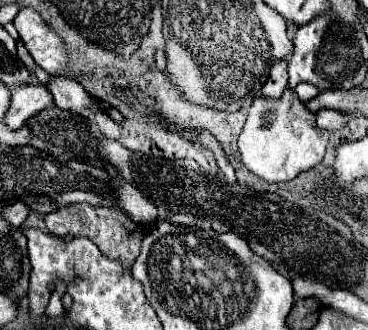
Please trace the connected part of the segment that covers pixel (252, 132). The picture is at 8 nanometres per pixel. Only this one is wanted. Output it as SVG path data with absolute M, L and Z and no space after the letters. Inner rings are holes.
M285 90L279 100L255 98L247 122L239 134L241 162L247 170L267 182L293 180L301 172L317 166L327 150L329 132L315 128L315 114L305 108L293 90Z

